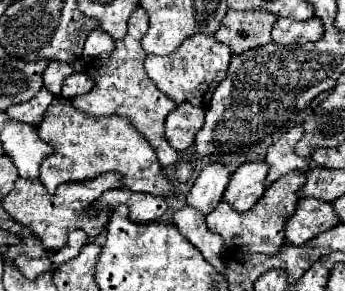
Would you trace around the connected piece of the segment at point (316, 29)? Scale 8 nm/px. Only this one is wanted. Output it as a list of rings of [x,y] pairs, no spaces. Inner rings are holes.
[[[280,17],[272,29],[272,41],[276,43],[308,43],[318,41],[324,33],[322,21],[318,17],[312,17],[308,21],[292,21]]]

